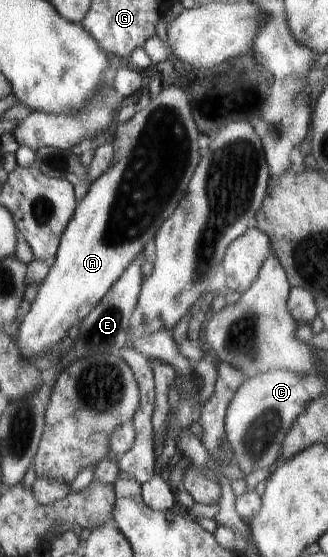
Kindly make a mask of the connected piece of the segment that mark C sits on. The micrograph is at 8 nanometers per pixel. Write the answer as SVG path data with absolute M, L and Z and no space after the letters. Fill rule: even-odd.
M286 370L269 371L241 383L228 404L224 433L233 454L233 465L245 475L268 467L274 469L281 462L281 447L293 421L312 401L304 387L305 376Z

